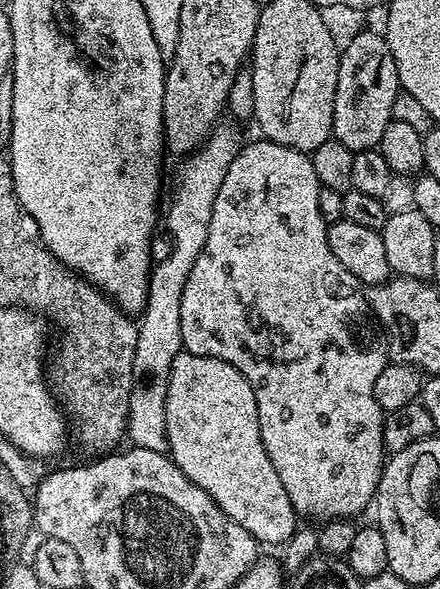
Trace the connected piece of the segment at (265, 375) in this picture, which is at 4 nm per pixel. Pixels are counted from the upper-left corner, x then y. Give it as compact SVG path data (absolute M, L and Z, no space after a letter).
M266 139L258 140L252 145L244 144L240 148L233 163L229 163L229 175L225 175L225 183L221 183L221 191L217 191L217 199L213 199L213 219L209 219L209 239L205 239L205 247L197 263L193 263L193 271L189 273L189 283L185 285L185 295L181 297L183 349L193 355L221 359L237 367L237 371L241 371L241 375L249 379L249 387L253 387L253 395L257 399L257 415L265 451L281 483L284 484L285 491L289 494L289 503L293 503L296 514L300 518L316 517L319 523L336 519L355 519L366 505L368 508L374 502L385 464L383 447L385 412L374 398L374 383L381 375L382 369L389 364L389 345L381 336L369 312L368 294L361 288L359 280L349 275L349 271L345 271L341 263L337 263L337 255L329 251L328 222L323 220L319 206L321 186L317 179L317 171L313 171L310 156L301 150L294 150L293 147L281 146L280 143Z

